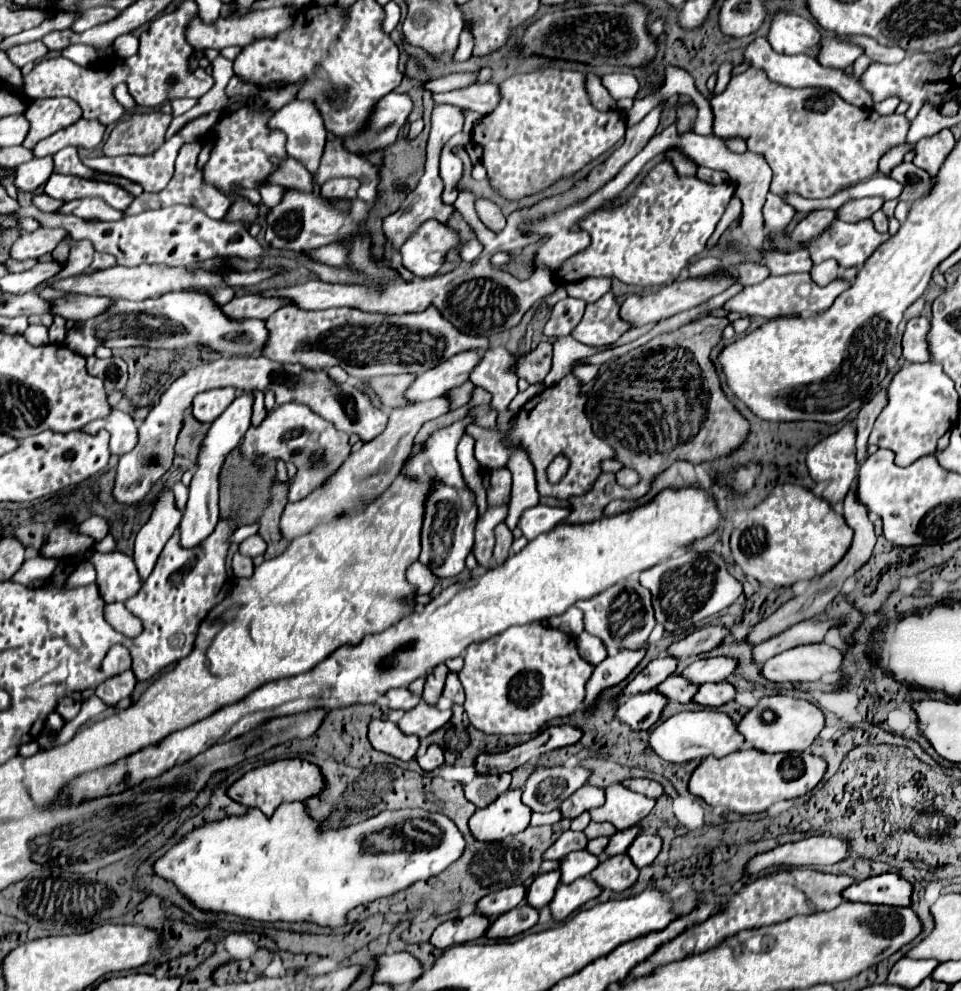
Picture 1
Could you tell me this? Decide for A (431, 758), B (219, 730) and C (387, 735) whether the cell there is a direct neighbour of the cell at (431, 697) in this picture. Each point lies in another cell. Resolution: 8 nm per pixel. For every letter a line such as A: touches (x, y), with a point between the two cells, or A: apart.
A: apart
B: touches (434, 667)
C: apart

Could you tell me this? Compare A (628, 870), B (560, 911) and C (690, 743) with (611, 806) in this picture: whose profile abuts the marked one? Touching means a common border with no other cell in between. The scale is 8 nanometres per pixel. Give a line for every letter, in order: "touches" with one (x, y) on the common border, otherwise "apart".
A: apart
B: apart
C: apart

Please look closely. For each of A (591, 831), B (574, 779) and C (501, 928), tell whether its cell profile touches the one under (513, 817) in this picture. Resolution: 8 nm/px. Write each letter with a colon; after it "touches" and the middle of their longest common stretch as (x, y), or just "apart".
A: apart
B: touches (524, 803)
C: apart

